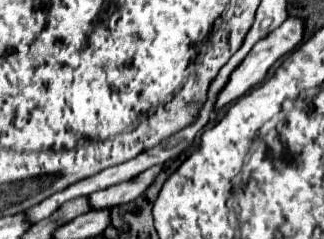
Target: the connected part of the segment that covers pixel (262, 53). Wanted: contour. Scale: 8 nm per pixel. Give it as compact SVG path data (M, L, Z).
M287 18L277 30L273 30L271 34L267 34L267 38L259 40L259 42L251 48L251 52L247 54L247 58L233 70L231 80L227 82L227 86L217 94L215 112L221 110L223 106L227 106L229 102L233 102L233 100L245 96L253 86L257 86L257 84L265 78L265 74L267 74L267 70L273 66L273 62L277 62L283 54L291 52L291 50L301 42L301 38L303 38L303 20L299 20L299 18Z

